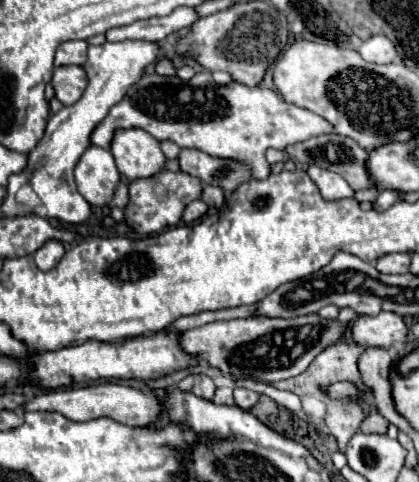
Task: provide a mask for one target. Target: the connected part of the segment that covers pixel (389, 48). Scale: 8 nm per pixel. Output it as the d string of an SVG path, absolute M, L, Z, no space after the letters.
M372 36L358 48L360 56L374 64L390 64L396 60L396 48L386 36Z

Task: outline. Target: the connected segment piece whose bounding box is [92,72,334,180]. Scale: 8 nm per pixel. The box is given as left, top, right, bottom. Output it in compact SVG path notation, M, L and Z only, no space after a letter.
M198 72L192 80L182 82L178 76L166 78L160 74L144 74L124 96L120 104L116 104L110 114L104 118L104 124L96 128L92 134L92 144L100 148L110 148L112 132L116 128L142 128L148 134L152 134L156 140L172 140L180 148L196 148L202 150L214 158L228 158L236 162L246 162L252 170L252 178L266 180L270 176L270 164L266 160L268 148L288 148L290 144L308 140L312 136L320 134L334 134L334 126L324 120L322 116L300 108L296 104L284 102L274 90L268 90L264 86L244 86L244 84L228 84L228 86L216 86L210 72Z

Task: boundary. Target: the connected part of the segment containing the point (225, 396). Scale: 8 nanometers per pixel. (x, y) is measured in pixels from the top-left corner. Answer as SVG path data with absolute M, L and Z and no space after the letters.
M216 388L216 396L212 398L212 402L232 406L232 404L234 404L234 398L232 398L232 388Z

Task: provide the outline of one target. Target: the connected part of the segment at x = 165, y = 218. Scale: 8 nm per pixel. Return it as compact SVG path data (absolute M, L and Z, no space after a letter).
M162 170L150 178L138 178L130 182L130 202L124 208L124 222L138 234L148 236L148 234L156 234L162 232L166 228L172 228L180 222L182 212L186 208L186 204L190 204L192 200L200 198L202 192L202 182L182 170L178 172L170 172L170 170Z

